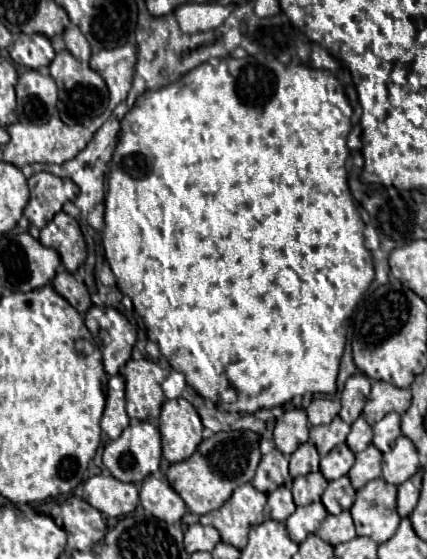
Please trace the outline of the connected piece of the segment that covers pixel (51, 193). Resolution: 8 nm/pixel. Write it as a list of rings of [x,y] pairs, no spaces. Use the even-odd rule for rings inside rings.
[[[38,172],[28,180],[30,202],[24,208],[24,216],[36,228],[44,228],[64,206],[64,202],[74,200],[78,188],[66,178],[58,178],[48,172]]]

